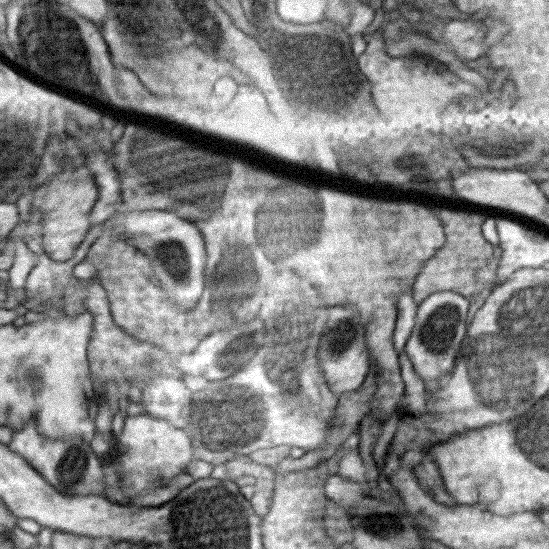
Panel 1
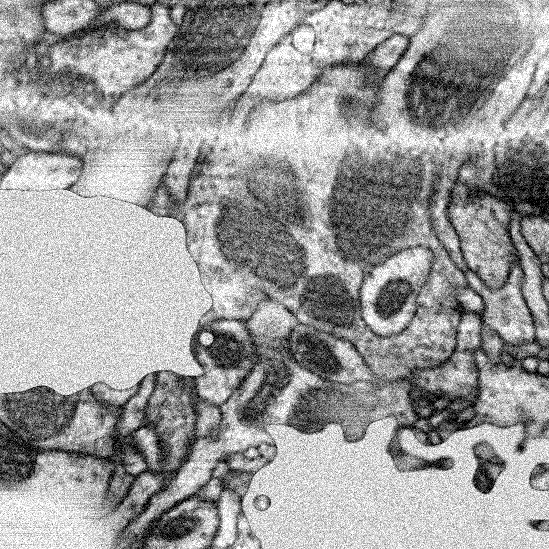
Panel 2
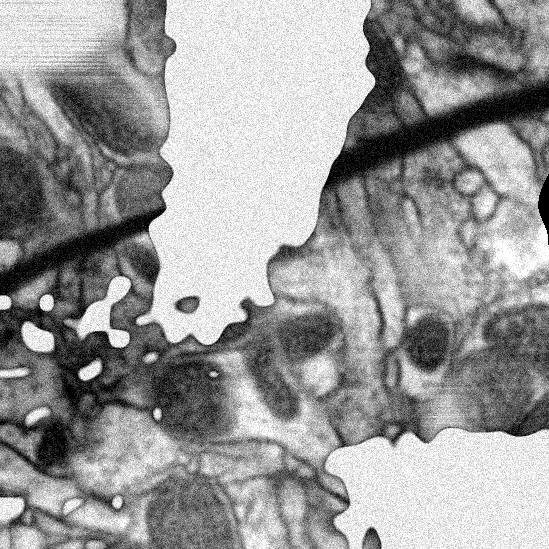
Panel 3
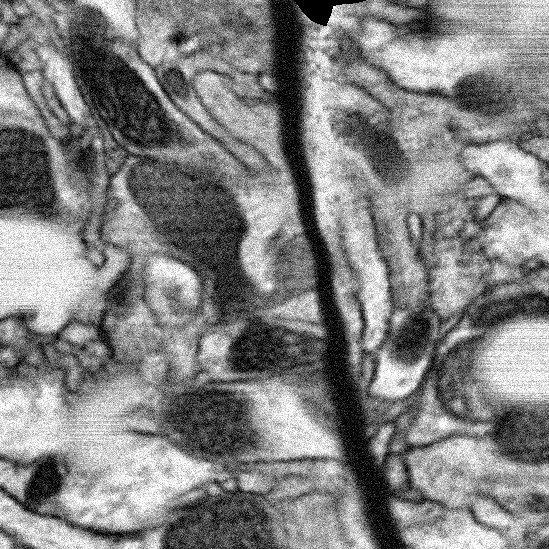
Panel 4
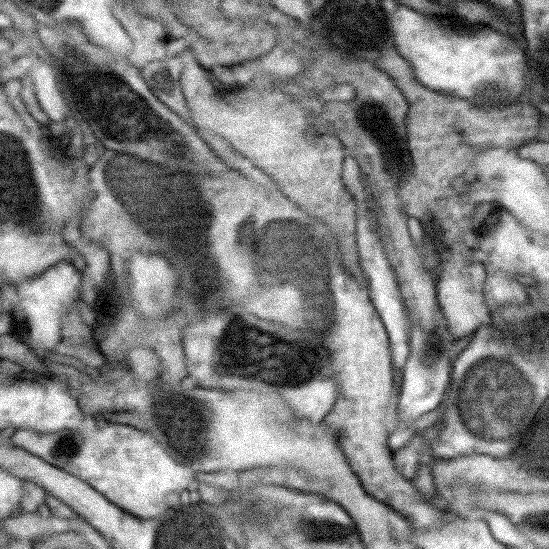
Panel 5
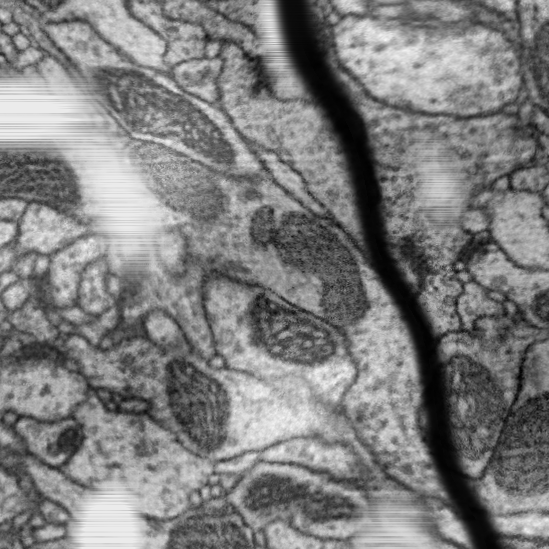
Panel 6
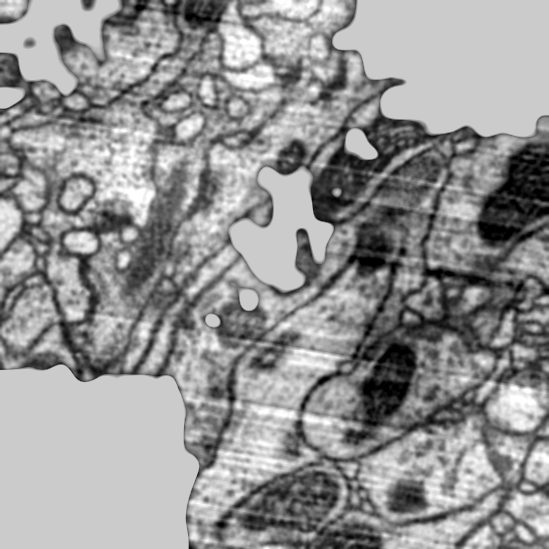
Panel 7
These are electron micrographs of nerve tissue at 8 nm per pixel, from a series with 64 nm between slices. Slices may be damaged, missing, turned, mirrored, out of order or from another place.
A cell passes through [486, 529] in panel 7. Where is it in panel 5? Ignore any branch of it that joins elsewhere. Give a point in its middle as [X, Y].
[96, 539]

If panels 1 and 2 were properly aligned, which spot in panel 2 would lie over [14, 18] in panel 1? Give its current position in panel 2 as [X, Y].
[521, 9]

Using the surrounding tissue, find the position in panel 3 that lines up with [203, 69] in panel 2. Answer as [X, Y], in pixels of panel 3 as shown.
[374, 111]

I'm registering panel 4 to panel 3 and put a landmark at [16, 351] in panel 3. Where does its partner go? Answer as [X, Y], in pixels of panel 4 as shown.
[25, 378]

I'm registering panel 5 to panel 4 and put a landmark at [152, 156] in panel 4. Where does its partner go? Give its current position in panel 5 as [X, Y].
[129, 148]

